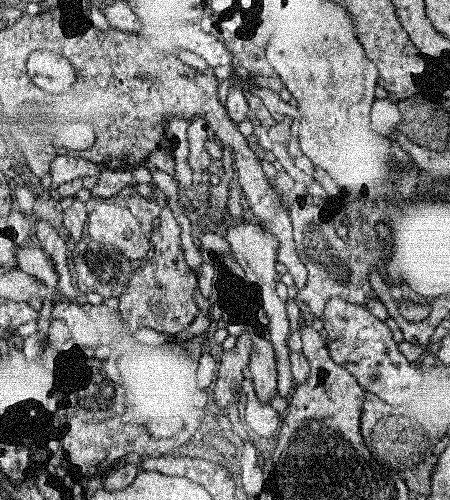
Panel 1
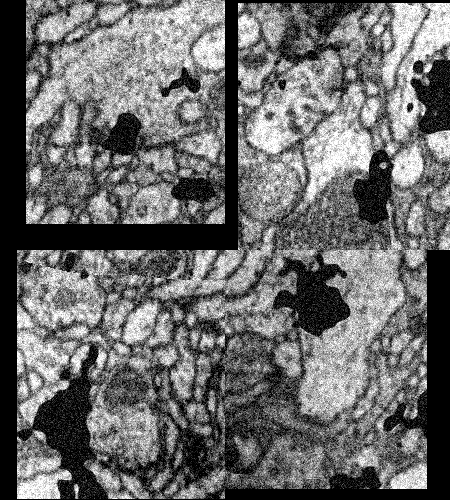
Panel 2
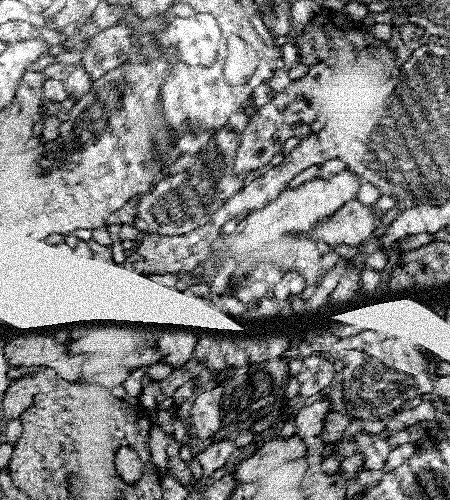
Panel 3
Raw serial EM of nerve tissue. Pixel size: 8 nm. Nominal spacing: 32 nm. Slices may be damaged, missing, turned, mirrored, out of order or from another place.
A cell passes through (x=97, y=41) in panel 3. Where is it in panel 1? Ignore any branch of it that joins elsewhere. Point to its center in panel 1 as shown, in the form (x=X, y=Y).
(x=442, y=165)

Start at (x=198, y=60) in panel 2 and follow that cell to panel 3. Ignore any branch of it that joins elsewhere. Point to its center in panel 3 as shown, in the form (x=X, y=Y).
(x=76, y=486)

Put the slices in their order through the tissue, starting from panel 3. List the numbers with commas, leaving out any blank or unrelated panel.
3, 1, 2

